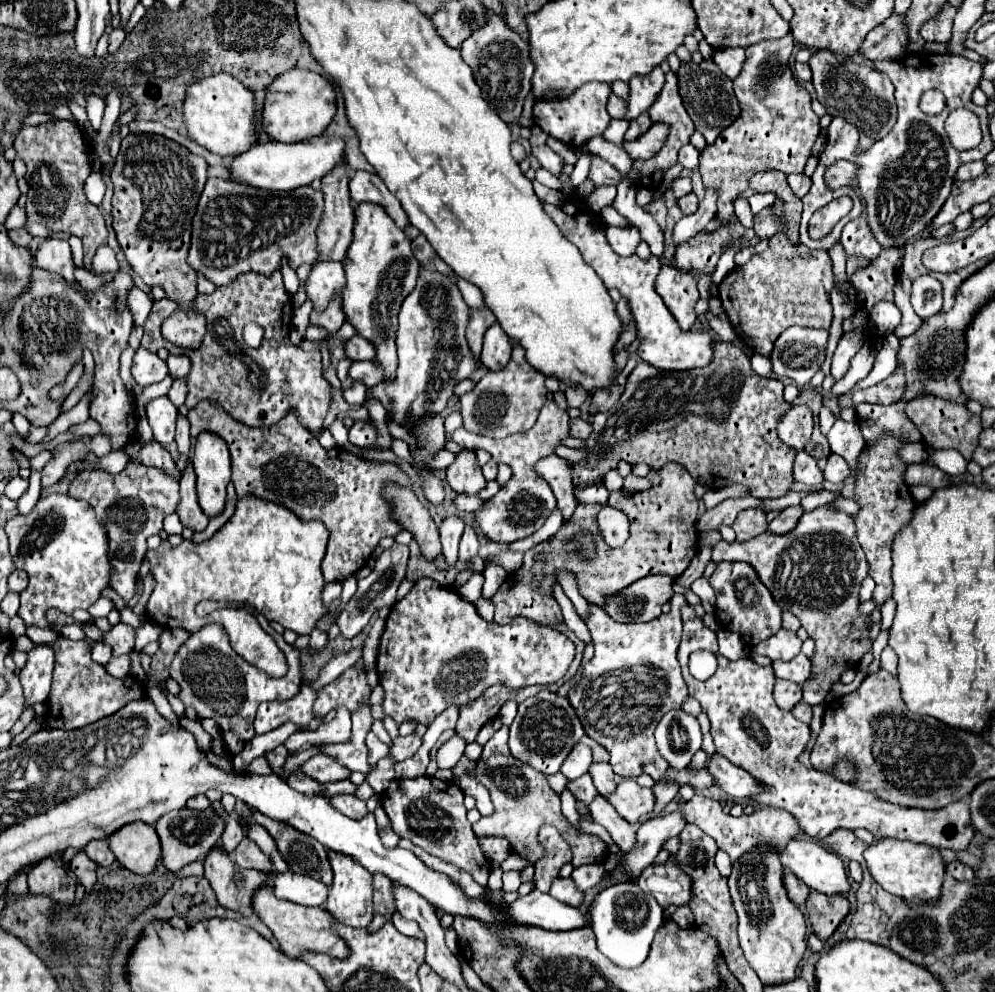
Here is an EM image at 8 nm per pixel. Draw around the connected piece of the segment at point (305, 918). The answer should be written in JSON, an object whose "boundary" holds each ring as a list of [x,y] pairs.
{"boundary":[[[261,885],[253,893],[253,911],[259,919],[273,931],[275,939],[281,945],[281,951],[289,957],[299,957],[303,951],[327,953],[331,957],[347,957],[347,945],[339,935],[331,933],[331,913],[323,911],[321,907],[305,907],[285,899],[275,897],[271,885]]]}

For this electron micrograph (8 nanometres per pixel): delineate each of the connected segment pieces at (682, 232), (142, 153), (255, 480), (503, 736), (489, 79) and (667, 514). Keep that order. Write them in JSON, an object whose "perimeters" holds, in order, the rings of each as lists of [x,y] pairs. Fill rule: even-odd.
{"perimeters":[[[[707,189],[707,195],[705,199],[701,201],[699,209],[693,213],[693,215],[683,215],[677,223],[675,223],[675,229],[673,229],[673,243],[679,245],[679,243],[685,243],[689,241],[691,237],[695,237],[699,231],[703,231],[707,227],[707,223],[715,217],[715,211],[717,211],[717,193]]],[[[129,133],[121,141],[119,155],[115,159],[115,167],[111,171],[111,181],[115,185],[113,191],[113,229],[117,233],[117,241],[131,265],[131,269],[151,287],[163,287],[167,299],[175,301],[179,309],[166,319],[161,327],[161,333],[167,341],[181,347],[199,347],[205,335],[205,317],[191,309],[191,301],[197,297],[197,273],[187,265],[187,249],[191,239],[191,219],[195,215],[195,207],[199,195],[205,187],[207,161],[199,155],[193,155],[187,147],[151,133]],[[151,187],[151,195],[147,199],[145,189]]],[[[199,401],[189,409],[191,437],[201,431],[221,435],[231,451],[233,485],[237,497],[259,497],[291,509],[301,521],[321,521],[329,531],[327,553],[321,563],[325,581],[343,581],[369,561],[383,537],[395,537],[403,525],[393,519],[393,505],[383,497],[383,487],[395,483],[413,491],[411,477],[395,463],[367,461],[343,447],[325,449],[299,423],[291,411],[279,423],[267,429],[247,429],[235,423],[215,401]]],[[[503,725],[483,747],[483,753],[481,753],[481,759],[489,759],[493,755],[509,755],[509,749],[507,749],[507,727]]],[[[487,9],[485,25],[475,29],[471,37],[463,41],[461,53],[463,59],[471,65],[475,81],[479,81],[483,97],[487,97],[491,109],[495,109],[495,113],[499,113],[505,123],[515,123],[521,117],[527,95],[531,93],[531,77],[535,69],[529,61],[527,43],[519,37],[519,33],[509,29],[503,15],[495,15],[491,9]]],[[[619,489],[609,495],[609,505],[623,509],[629,517],[631,537],[625,541],[625,545],[611,549],[601,539],[597,539],[597,557],[593,561],[582,560],[577,557],[577,553],[572,555],[559,552],[558,557],[566,557],[566,563],[564,559],[560,559],[559,568],[554,567],[554,571],[557,569],[571,571],[577,577],[579,593],[597,607],[605,607],[605,599],[609,595],[617,595],[619,591],[639,581],[641,577],[655,573],[667,573],[674,579],[679,577],[689,567],[689,561],[693,559],[698,549],[695,523],[697,523],[699,499],[695,497],[695,491],[631,493],[627,489]]]]}

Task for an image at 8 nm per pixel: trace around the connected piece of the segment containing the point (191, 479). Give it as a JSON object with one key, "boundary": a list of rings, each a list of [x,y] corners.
{"boundary":[[[191,461],[183,469],[179,483],[181,483],[181,501],[177,505],[177,513],[181,517],[181,523],[195,531],[203,531],[209,523],[209,517],[203,515],[203,509],[199,507],[199,501],[197,501],[197,479],[195,479]]]}

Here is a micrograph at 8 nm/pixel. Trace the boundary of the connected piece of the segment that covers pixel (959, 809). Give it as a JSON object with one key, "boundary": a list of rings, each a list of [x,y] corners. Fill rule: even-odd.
{"boundary":[[[691,605],[683,607],[683,637],[681,637],[681,645],[679,645],[679,663],[683,669],[683,679],[689,687],[689,695],[695,697],[701,703],[701,709],[709,715],[711,719],[711,735],[715,741],[715,747],[719,753],[723,753],[725,757],[729,757],[729,761],[739,767],[743,767],[749,771],[753,777],[759,779],[761,783],[761,793],[753,795],[751,801],[759,803],[759,805],[767,805],[767,807],[779,807],[789,811],[797,821],[799,827],[813,839],[825,839],[829,833],[837,831],[837,829],[857,829],[863,827],[867,831],[871,831],[877,839],[903,839],[903,841],[911,841],[911,843],[927,843],[931,847],[951,847],[955,851],[963,851],[969,841],[973,839],[973,825],[971,825],[971,817],[969,817],[969,805],[965,799],[951,803],[943,809],[917,809],[917,807],[899,807],[893,803],[887,803],[883,799],[877,799],[873,793],[861,791],[853,785],[847,785],[843,781],[837,781],[831,774],[821,771],[809,769],[805,765],[799,763],[799,755],[803,753],[807,741],[809,741],[809,727],[799,721],[797,717],[793,717],[791,711],[781,711],[777,707],[777,703],[773,701],[773,685],[775,685],[775,675],[771,667],[763,667],[757,665],[751,657],[743,657],[737,661],[729,661],[723,655],[717,653],[717,635],[705,627],[705,623],[695,615]],[[695,649],[711,649],[717,655],[719,667],[713,675],[713,679],[707,681],[697,681],[691,677],[689,667],[687,667],[687,659]]]}

